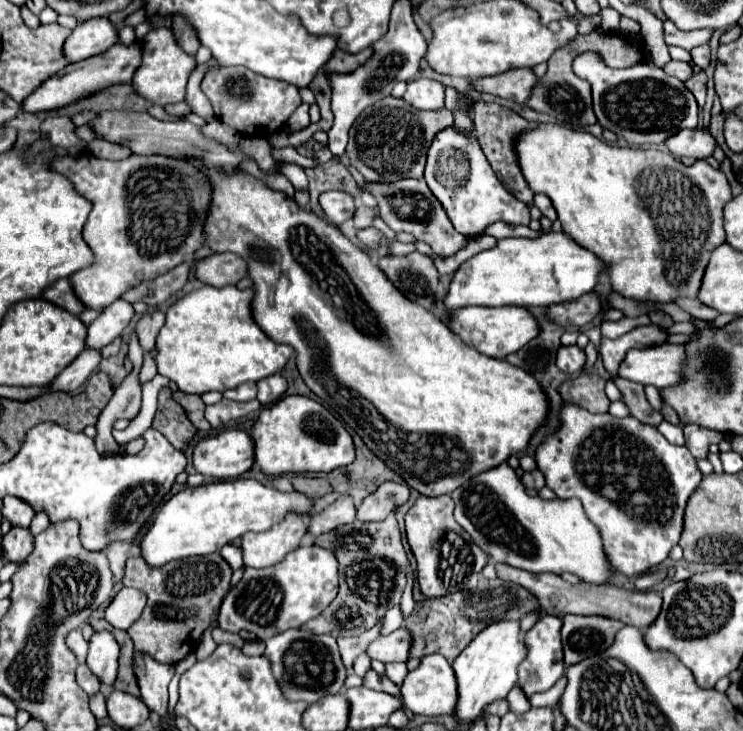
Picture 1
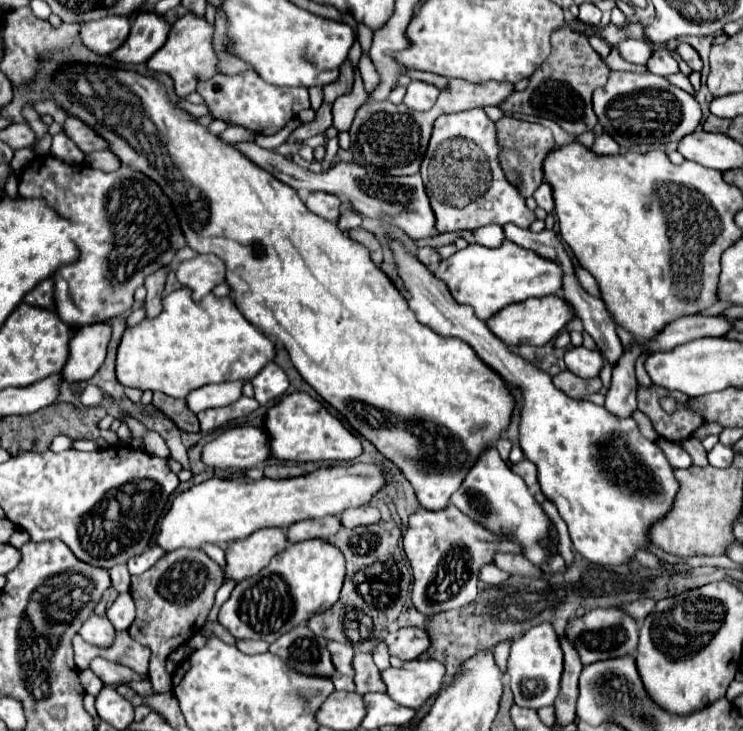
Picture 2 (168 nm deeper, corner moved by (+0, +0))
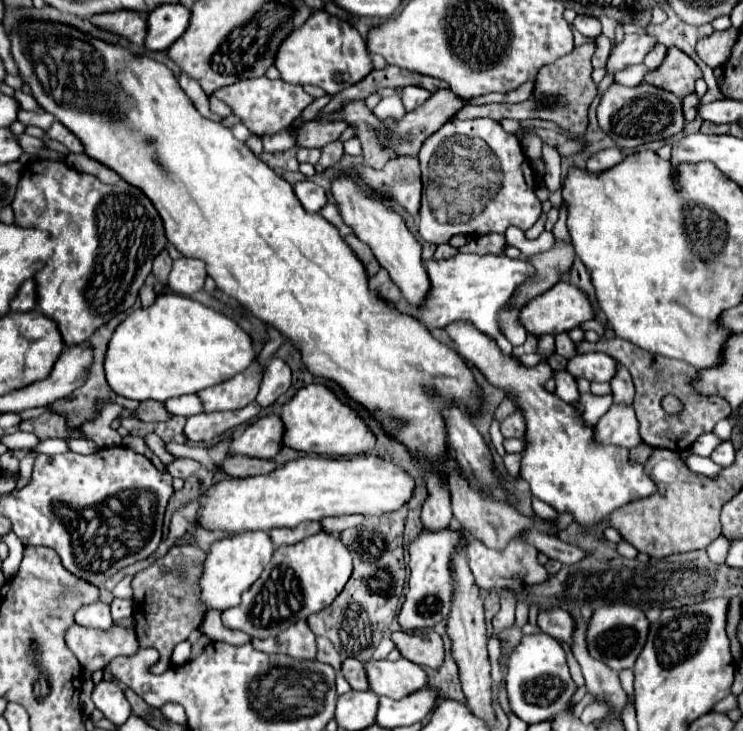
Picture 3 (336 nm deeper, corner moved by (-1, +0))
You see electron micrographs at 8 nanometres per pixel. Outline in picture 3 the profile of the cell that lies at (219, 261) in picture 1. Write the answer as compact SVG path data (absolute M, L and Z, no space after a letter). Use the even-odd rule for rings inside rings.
M180 257L172 265L172 271L168 277L168 287L180 295L192 295L192 293L204 289L206 277L208 277L206 263L202 259Z

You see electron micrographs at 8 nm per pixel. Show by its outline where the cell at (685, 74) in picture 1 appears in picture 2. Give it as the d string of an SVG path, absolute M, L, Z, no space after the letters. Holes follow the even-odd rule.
M665 45L661 49L655 49L651 59L647 61L647 69L655 75L661 75L661 77L667 77L667 75L673 75L679 71L679 65L675 61L675 57L671 55L671 49Z

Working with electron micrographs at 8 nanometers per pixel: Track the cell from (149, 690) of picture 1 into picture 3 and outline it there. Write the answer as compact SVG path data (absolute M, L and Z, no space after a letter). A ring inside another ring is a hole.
M72 625L66 633L66 643L86 671L104 669L110 659L118 655L134 655L140 649L134 629L118 625L108 631Z

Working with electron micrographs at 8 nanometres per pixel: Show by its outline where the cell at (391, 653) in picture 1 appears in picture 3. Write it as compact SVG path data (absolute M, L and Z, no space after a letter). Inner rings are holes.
M396 631L390 633L390 639L398 647L404 659L422 665L422 667L440 667L444 661L444 643L436 631L418 631L418 633L404 633Z

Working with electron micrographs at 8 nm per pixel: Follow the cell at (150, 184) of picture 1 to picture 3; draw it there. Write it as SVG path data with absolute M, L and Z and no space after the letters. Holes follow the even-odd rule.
M32 161L20 177L12 209L16 213L16 225L38 227L54 241L52 263L40 269L34 279L38 281L38 309L58 323L66 345L88 341L98 327L118 313L132 309L138 299L138 291L152 269L152 261L168 245L164 223L154 203L138 187L124 179L116 185L106 185L94 175L72 169L64 161Z

